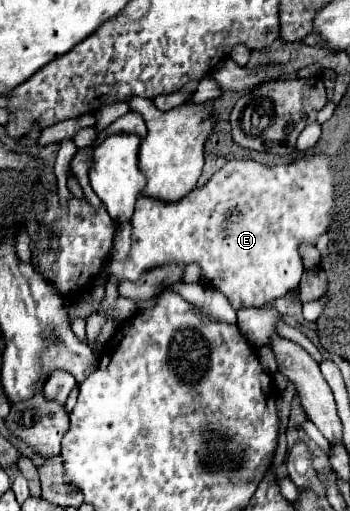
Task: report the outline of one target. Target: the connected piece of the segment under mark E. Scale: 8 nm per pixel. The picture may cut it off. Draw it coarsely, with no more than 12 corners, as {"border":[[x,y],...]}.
{"border":[[327,155],[227,161],[141,195],[119,285],[173,259],[235,311],[299,285],[327,231]]}

